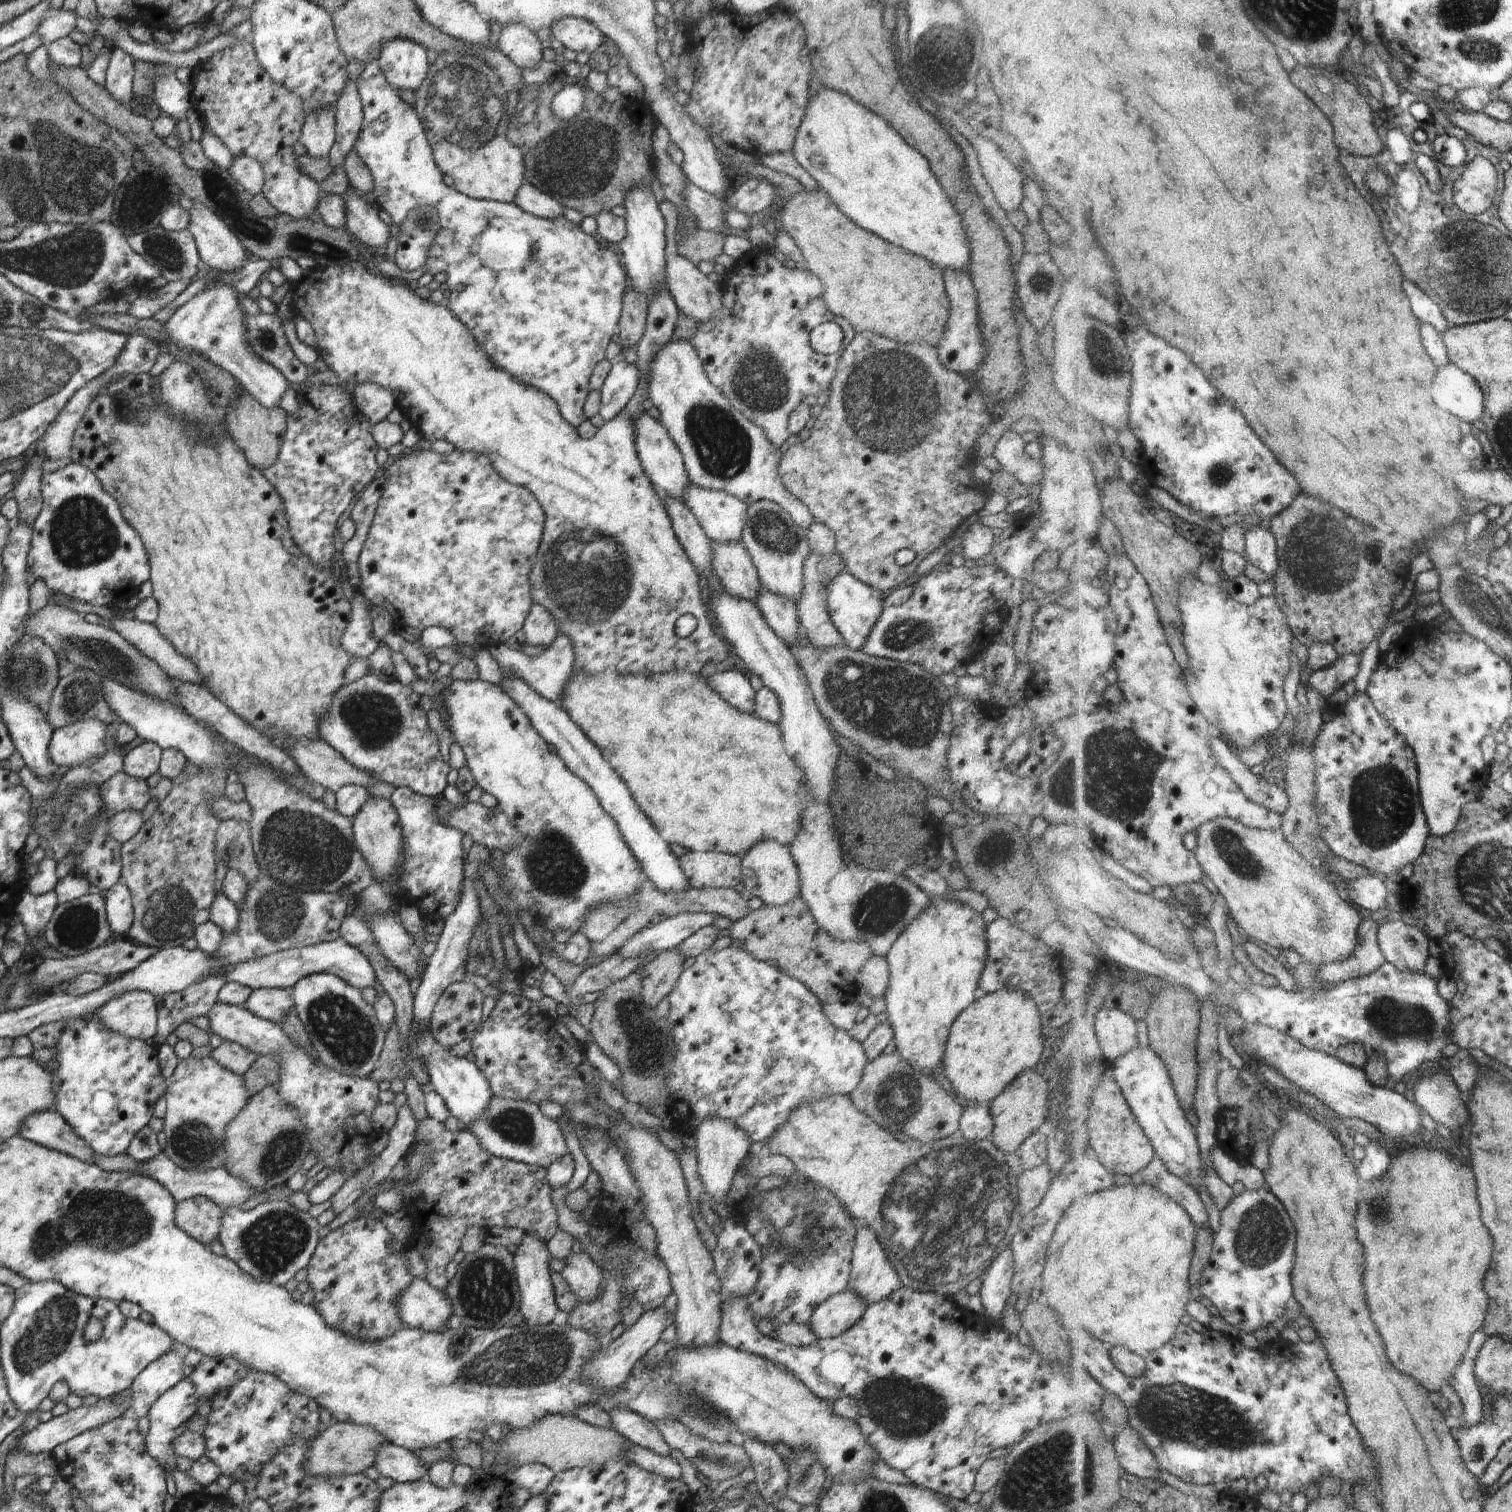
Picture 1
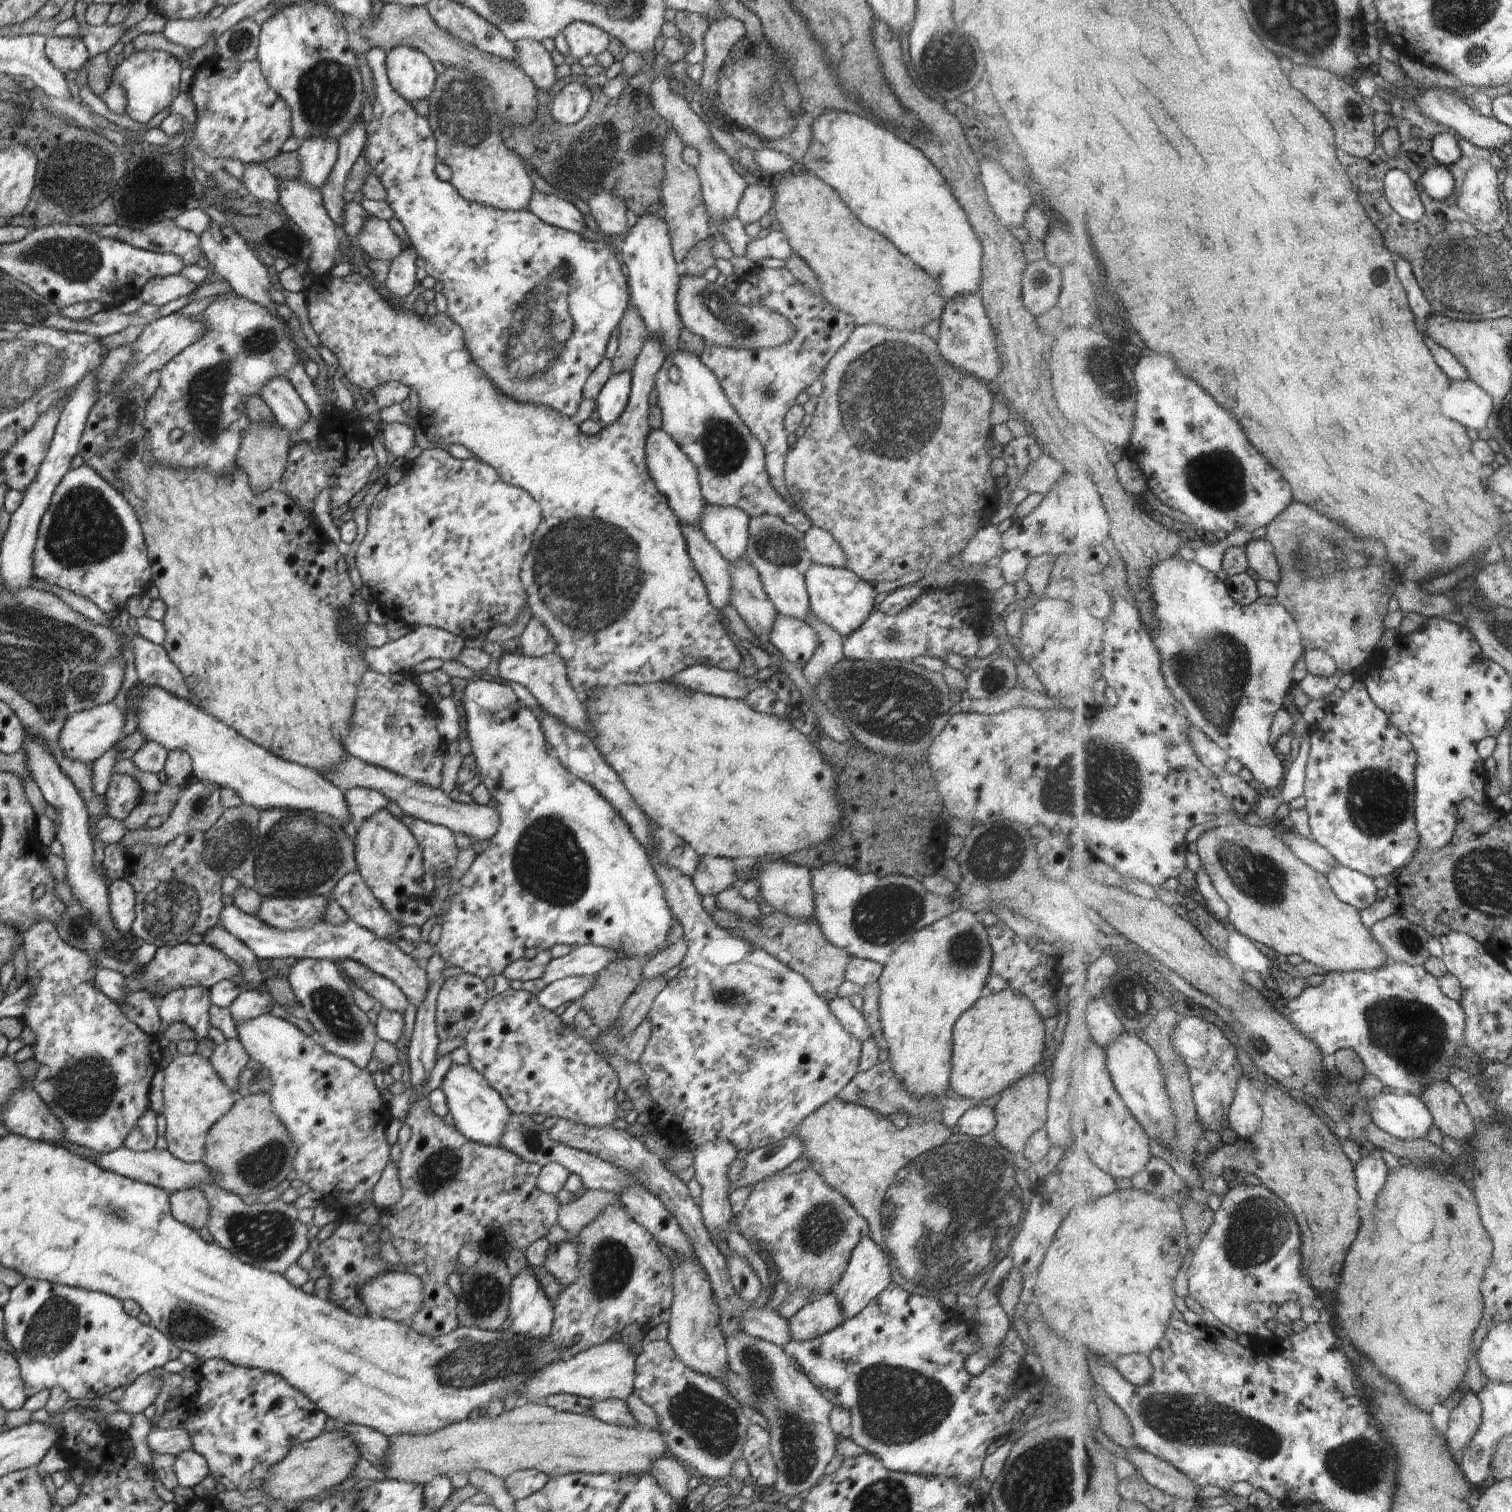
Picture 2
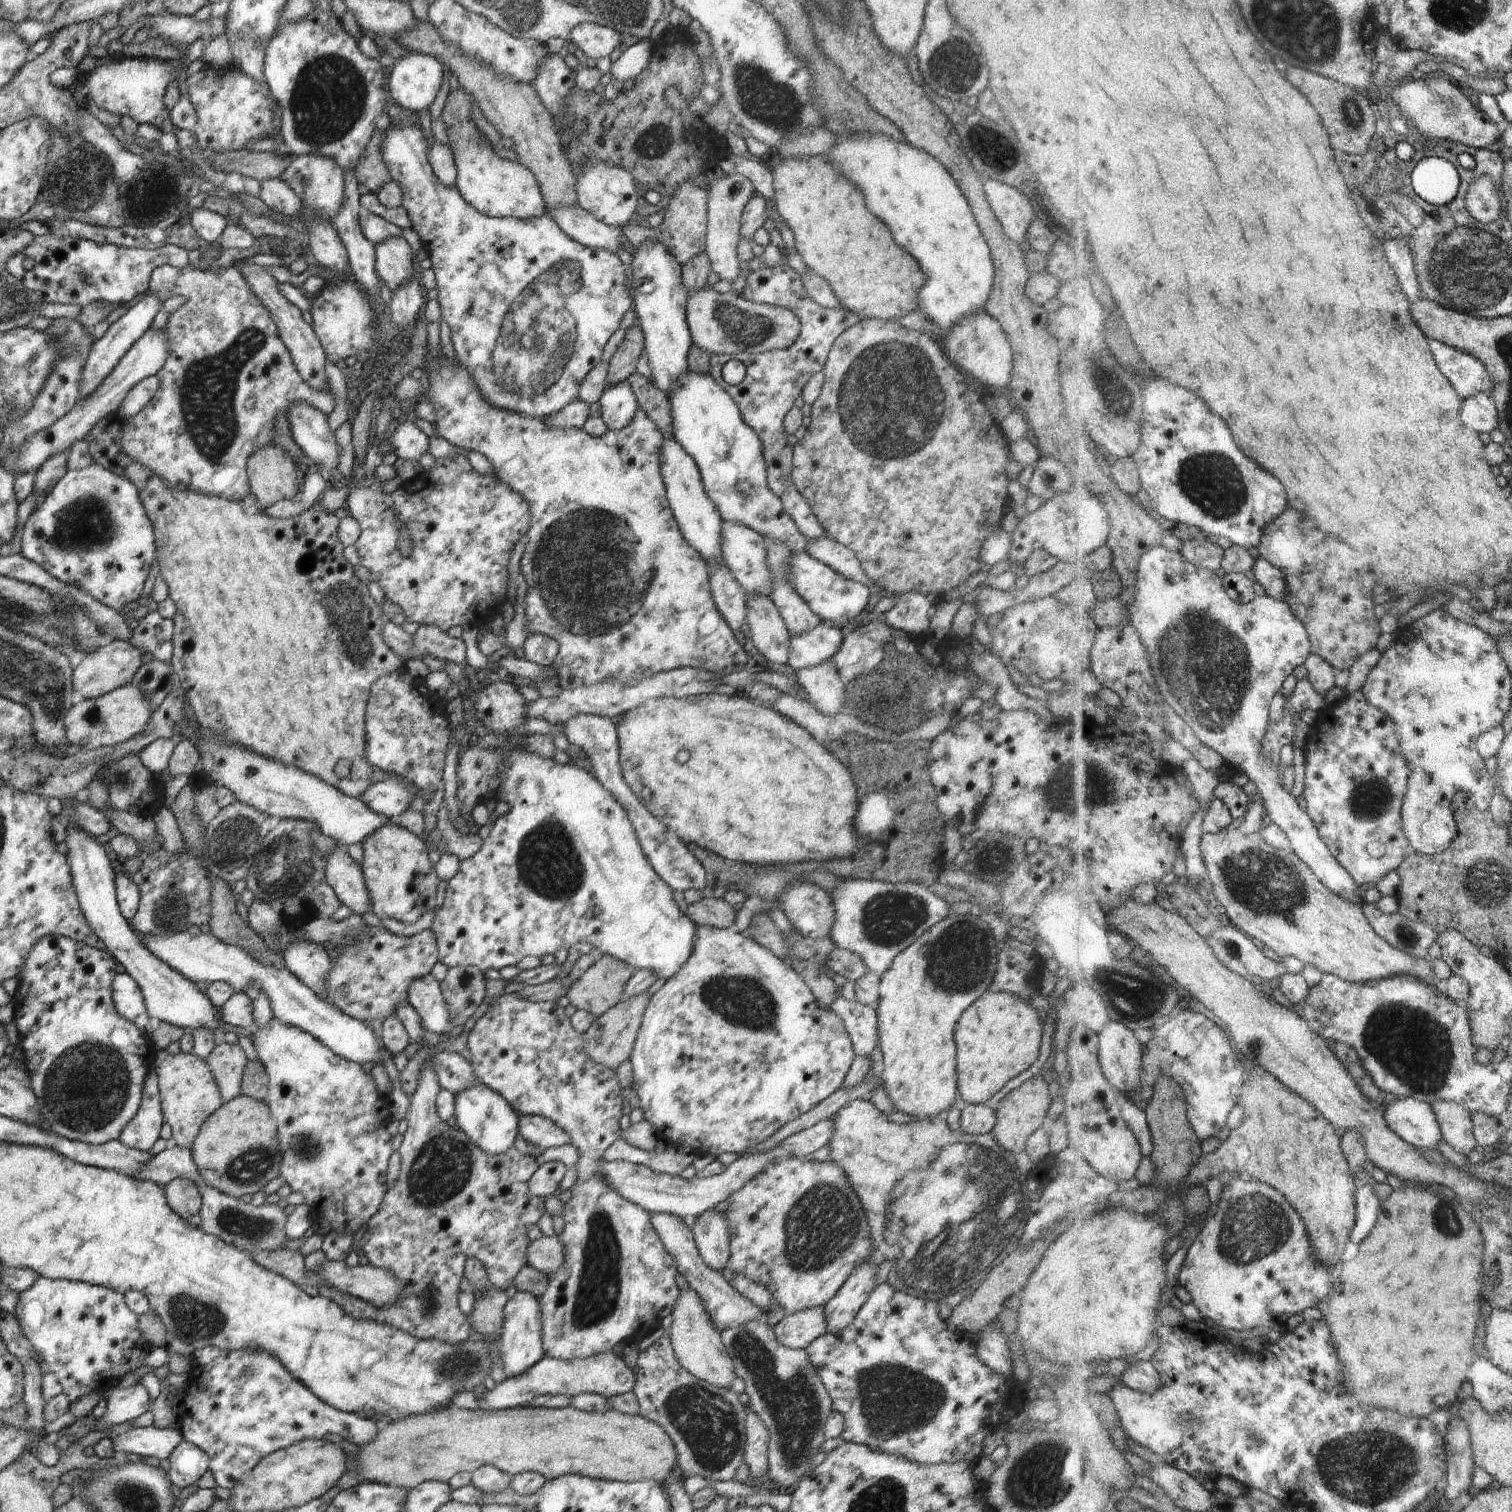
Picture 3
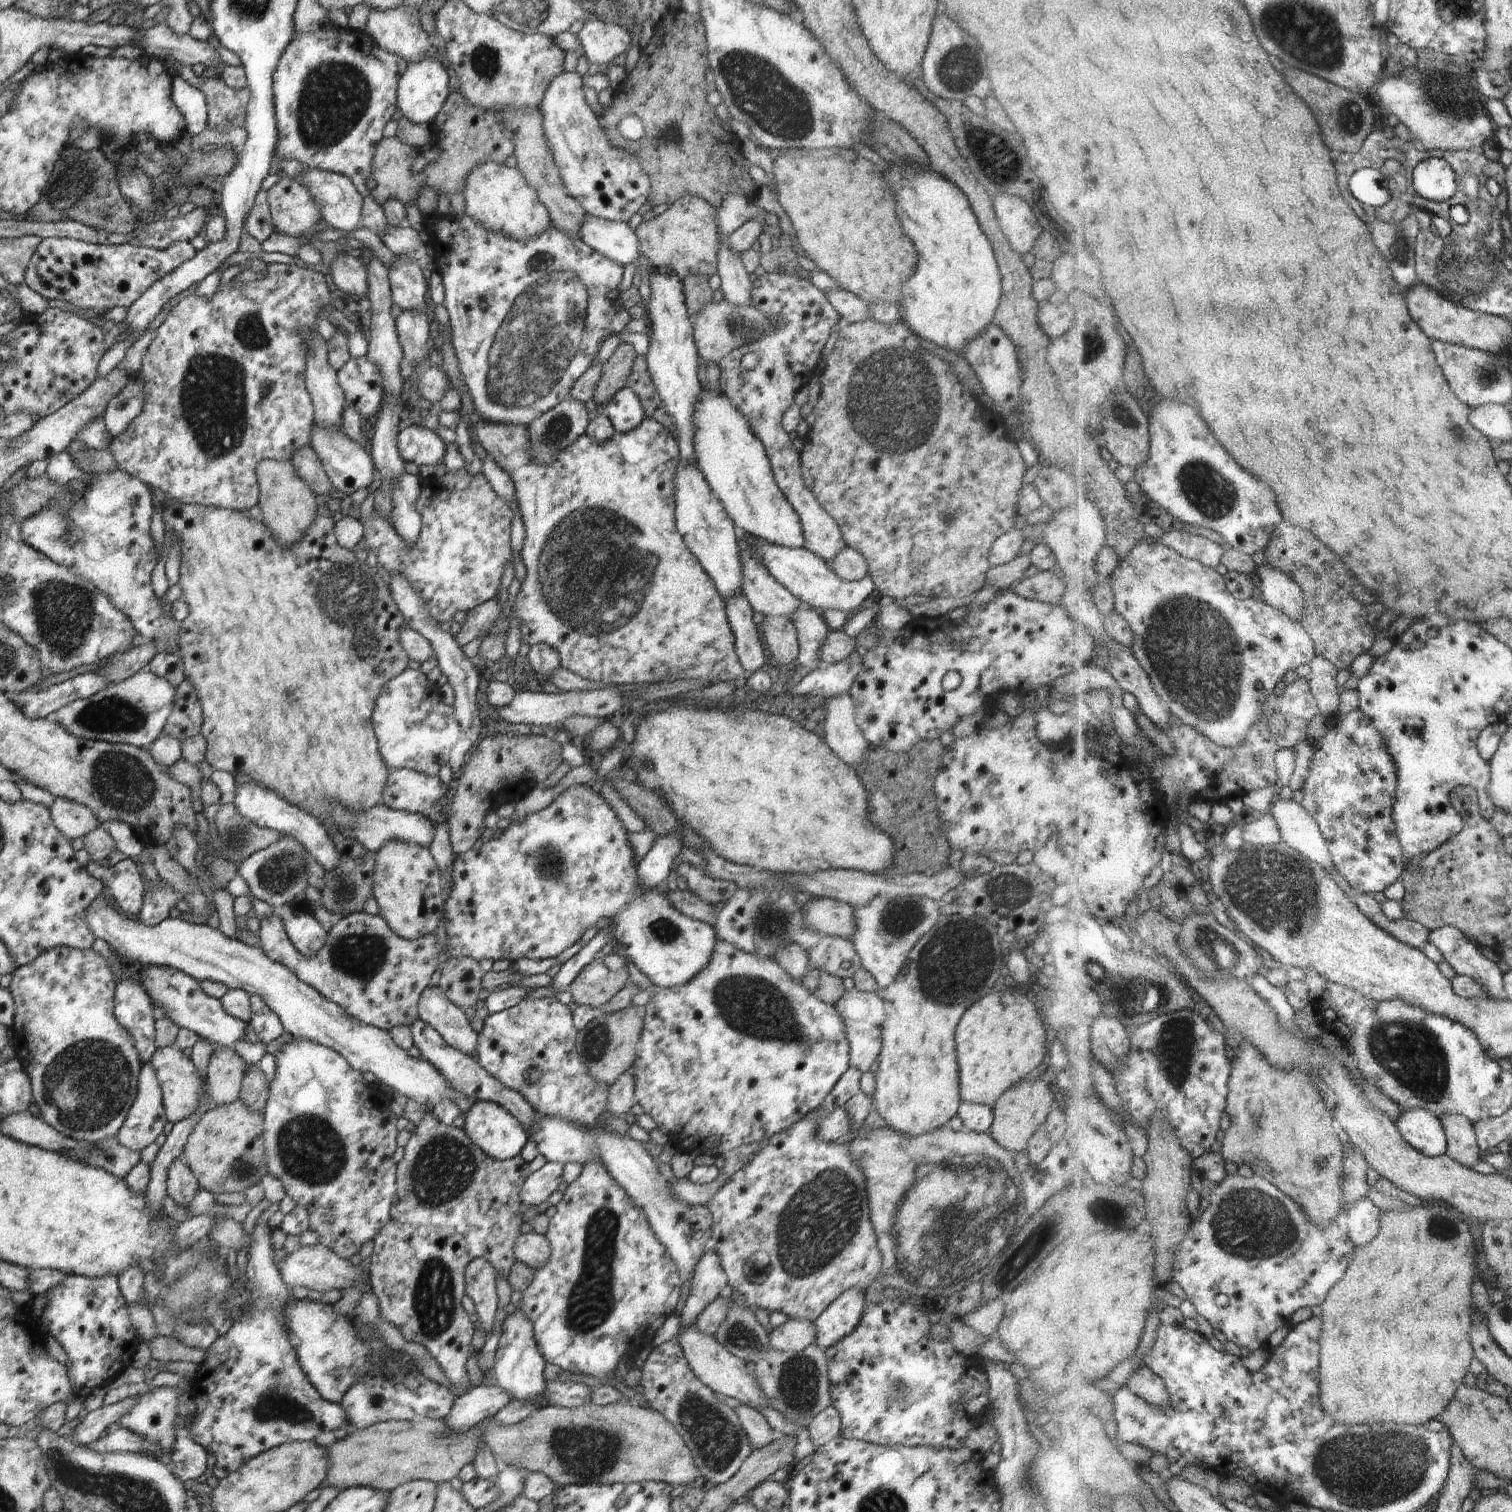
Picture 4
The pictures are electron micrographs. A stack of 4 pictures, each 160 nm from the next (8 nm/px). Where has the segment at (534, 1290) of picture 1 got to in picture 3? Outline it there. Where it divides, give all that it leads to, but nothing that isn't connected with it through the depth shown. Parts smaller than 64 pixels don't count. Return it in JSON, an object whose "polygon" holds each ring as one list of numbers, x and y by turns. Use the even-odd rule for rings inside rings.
{"polygon":[[516,1291,505,1304,502,1332,497,1357,500,1358,498,1363,504,1368,507,1378,522,1374,534,1366,545,1355,538,1298,526,1291]]}

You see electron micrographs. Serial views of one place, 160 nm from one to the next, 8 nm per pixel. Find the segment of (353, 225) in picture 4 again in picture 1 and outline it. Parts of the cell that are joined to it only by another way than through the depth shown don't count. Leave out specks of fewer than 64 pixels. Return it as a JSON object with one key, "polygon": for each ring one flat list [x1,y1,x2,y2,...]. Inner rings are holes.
{"polygon":[[332,107,316,109,305,115,299,142,306,147,308,155,328,158,335,138,335,111]]}

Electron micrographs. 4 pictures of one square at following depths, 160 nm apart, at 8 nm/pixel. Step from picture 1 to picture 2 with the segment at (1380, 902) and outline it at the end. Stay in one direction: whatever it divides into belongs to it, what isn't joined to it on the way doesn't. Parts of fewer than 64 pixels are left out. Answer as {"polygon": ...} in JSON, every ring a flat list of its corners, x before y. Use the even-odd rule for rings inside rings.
{"polygon":[[1338,864,1327,875,1338,898,1361,911,1380,901,1380,888,1369,874]]}

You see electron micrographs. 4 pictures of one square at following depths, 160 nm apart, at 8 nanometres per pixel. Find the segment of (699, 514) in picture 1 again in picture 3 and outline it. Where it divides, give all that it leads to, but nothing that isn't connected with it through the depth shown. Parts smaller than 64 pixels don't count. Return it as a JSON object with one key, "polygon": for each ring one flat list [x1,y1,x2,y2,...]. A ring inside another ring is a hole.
{"polygon":[[724,521,721,526,721,551,723,562,732,571,734,578,748,593,768,595,771,593,771,572,767,561,764,537,753,528,740,523]]}

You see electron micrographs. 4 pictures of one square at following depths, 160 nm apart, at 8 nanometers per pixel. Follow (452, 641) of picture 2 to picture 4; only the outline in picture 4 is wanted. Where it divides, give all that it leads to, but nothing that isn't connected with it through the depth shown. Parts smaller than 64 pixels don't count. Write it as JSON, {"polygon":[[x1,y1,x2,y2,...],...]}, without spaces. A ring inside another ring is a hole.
{"polygon":[[472,415,469,423,469,437,472,445,483,448,488,456,496,461,500,468,507,471,514,483,515,497,520,514,525,526,525,539,521,550,522,560,526,566,526,580,521,583,520,590,514,598,514,604,506,612,504,618,504,606,498,604,498,598,469,610,466,620,461,626,455,640,458,646,466,646,478,636,506,634,509,627,509,618,516,617,519,620,519,633,521,642,530,646,538,643,549,644,560,655,560,664,586,680,596,680,606,684,617,685,652,685,662,681,677,681,680,678,703,678,713,684,720,681,736,682,736,687,746,684,751,673,741,664,735,651,735,636,729,625,725,611,725,602,713,580,702,568,700,561,686,546,675,525,675,486,673,480,677,464,680,462,679,446,676,438,669,430,659,422,648,417,627,433,614,433,614,436,603,443,597,443,590,435,584,433,574,442,571,442,549,465,541,465,530,459,529,432,527,427,520,425,505,425,500,423,488,423,478,415]]}

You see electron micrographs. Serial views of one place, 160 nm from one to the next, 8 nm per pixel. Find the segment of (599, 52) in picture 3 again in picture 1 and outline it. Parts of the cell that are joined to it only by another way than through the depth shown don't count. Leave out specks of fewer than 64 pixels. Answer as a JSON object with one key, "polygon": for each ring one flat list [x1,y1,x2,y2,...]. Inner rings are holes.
{"polygon":[[564,17,551,24,552,35,565,48,591,54,599,50,605,36,596,25,580,17]]}

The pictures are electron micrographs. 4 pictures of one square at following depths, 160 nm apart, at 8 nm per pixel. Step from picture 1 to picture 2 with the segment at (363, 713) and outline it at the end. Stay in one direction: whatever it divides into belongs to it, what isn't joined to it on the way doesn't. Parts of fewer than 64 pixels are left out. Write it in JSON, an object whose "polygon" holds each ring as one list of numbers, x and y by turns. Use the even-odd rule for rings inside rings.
{"polygon":[[367,670,358,685,351,728,342,746,368,764,438,789,447,746,436,730,434,713,434,700,420,690,411,670,385,675]]}

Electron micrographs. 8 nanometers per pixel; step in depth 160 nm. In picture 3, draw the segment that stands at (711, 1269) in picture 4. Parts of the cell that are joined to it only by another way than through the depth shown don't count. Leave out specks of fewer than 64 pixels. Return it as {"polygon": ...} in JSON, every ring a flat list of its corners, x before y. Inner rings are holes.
{"polygon":[[716,1209,705,1210,693,1219,691,1231,702,1260,715,1271,729,1266,730,1235,727,1218]]}

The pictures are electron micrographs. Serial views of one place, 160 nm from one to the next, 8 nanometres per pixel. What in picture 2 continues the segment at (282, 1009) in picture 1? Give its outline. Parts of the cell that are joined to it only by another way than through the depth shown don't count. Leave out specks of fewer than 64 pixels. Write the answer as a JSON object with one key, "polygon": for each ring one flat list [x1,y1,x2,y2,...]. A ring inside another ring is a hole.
{"polygon":[[265,988,244,989,228,1009,231,1018,238,1024,272,1012,272,1001,271,994]]}

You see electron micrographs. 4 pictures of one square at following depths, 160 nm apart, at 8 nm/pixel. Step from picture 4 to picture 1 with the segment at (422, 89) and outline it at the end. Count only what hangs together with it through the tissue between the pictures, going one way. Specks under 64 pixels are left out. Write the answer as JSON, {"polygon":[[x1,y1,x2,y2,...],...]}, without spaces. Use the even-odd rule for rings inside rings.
{"polygon":[[393,38,386,41,380,51,379,69,395,89,419,89,429,69,426,51,413,40]]}

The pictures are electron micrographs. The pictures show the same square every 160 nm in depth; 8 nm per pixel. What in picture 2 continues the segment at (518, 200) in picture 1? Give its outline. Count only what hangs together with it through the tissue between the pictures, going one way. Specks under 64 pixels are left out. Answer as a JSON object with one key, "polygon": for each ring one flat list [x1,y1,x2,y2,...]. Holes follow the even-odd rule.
{"polygon":[[535,190,530,197,527,210,540,220,555,227,580,234,586,226,584,216,574,205,557,195,549,195]]}

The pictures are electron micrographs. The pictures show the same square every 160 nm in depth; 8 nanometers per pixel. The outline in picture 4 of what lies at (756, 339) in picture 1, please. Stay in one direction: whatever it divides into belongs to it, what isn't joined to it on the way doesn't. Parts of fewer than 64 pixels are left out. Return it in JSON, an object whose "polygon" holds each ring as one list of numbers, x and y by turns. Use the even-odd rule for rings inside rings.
{"polygon":[[764,273,759,277,756,276,752,284,751,304,758,310,761,310,766,316,774,317,779,322,779,327,772,334,762,334,758,340,750,340,748,344,744,344,739,349,734,349,717,364,720,369,719,391,732,402,740,411,740,414,744,415,752,432,764,445,775,483,799,516,803,537,805,538,803,547,819,556,826,564,829,564,833,556,836,556,838,551,843,549,846,544,843,541,837,522,820,506,812,491,808,490,808,487,804,484,801,475,798,444,790,440,790,436,783,429,782,419,784,413,794,404,796,392,803,386,807,386,812,375,819,371,820,362,818,360,820,360,826,340,828,340,833,330,836,330,838,326,841,327,845,322,828,302,825,291,816,288,806,278,805,274],[748,352,756,354,759,358,758,364,752,370,745,370,740,366,742,356,748,354]]}

